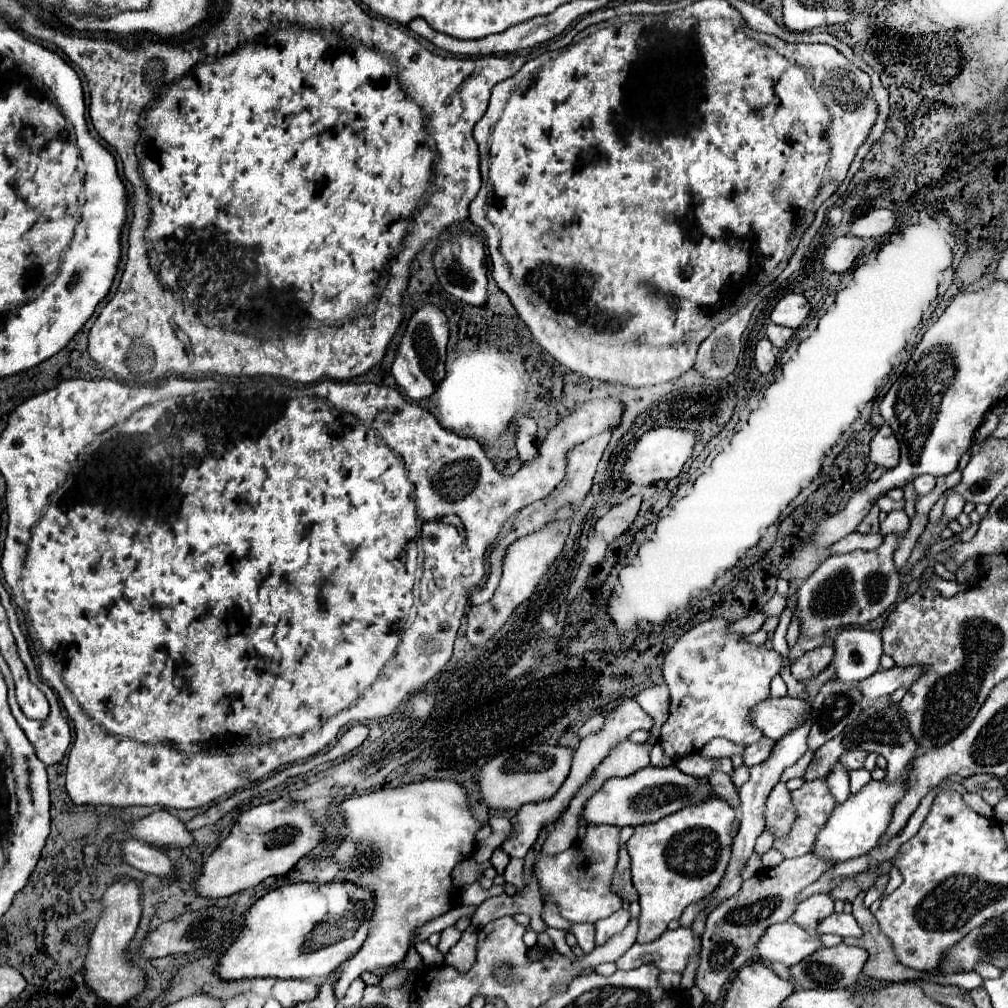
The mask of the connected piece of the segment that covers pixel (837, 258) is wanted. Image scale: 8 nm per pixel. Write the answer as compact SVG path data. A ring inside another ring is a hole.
M841 236L833 240L831 246L821 254L823 270L827 272L845 272L851 268L853 260L865 250L865 242L855 236Z

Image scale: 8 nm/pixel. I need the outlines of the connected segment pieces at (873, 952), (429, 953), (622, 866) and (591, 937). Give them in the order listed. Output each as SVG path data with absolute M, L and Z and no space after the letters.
M859 894L853 900L853 916L863 928L865 936L863 938L845 938L845 944L853 946L863 946L869 952L869 958L863 966L863 974L867 978L875 978L881 982L911 982L911 980L927 980L935 974L929 972L919 972L903 966L901 962L895 960L895 954L891 950L891 942L885 938L885 934L879 930L879 924L875 916L869 912L869 908L863 906L863 894Z
M417 942L415 948L421 954L421 958L423 958L425 964L435 964L435 966L443 964L443 954L437 948L433 948L429 942Z
M621 846L619 850L619 860L617 860L617 868L615 868L615 874L613 874L613 888L621 890L623 898L627 902L631 900L637 900L637 892L631 884L631 860L629 860L629 854L627 854L627 848Z
M573 924L571 932L577 938L577 944L585 954L589 954L595 948L595 926L593 924Z

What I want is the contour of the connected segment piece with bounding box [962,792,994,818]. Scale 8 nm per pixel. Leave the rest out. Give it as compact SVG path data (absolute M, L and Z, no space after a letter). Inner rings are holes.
M966 792L962 794L963 800L965 803L975 810L975 812L979 812L981 816L987 816L987 818L993 818L994 816L994 808L991 808L989 804L987 804L982 798L981 794L978 792Z

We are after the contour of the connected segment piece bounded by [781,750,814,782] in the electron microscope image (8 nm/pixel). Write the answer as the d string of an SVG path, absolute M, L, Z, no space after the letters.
M808 750L801 757L801 760L797 760L793 766L789 766L789 768L783 772L781 780L783 780L783 782L787 782L787 780L791 780L791 778L803 778L803 774L805 774L805 770L807 770L807 767L809 766L813 757L814 753Z

